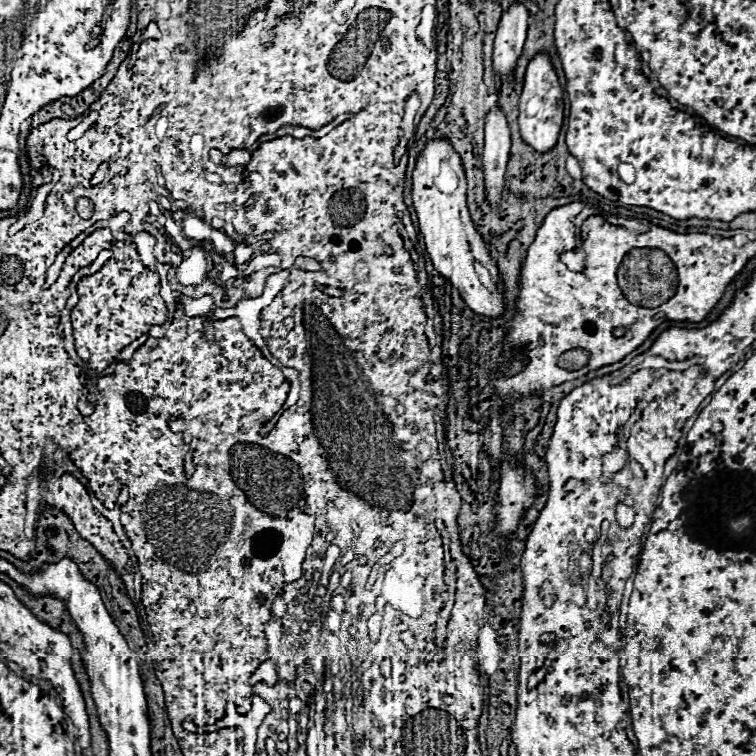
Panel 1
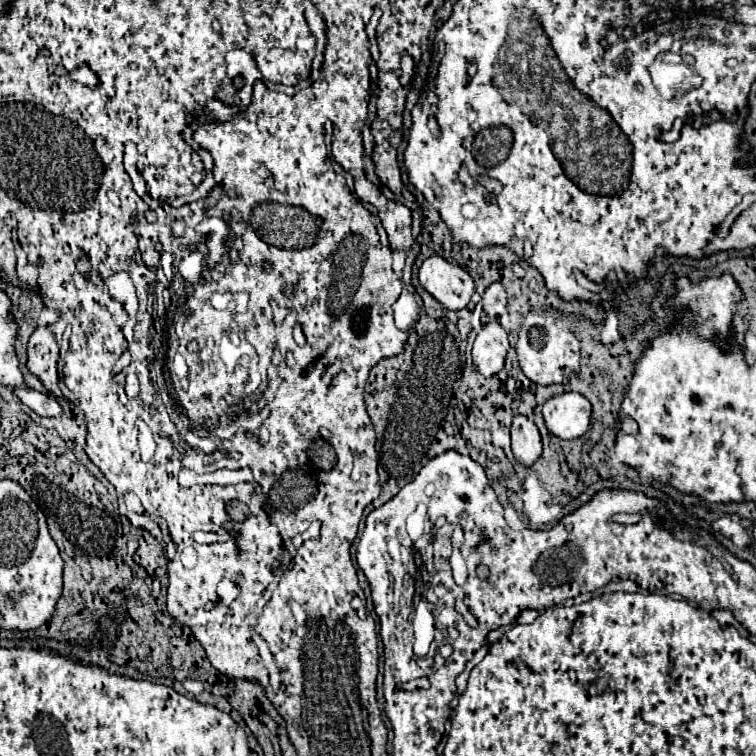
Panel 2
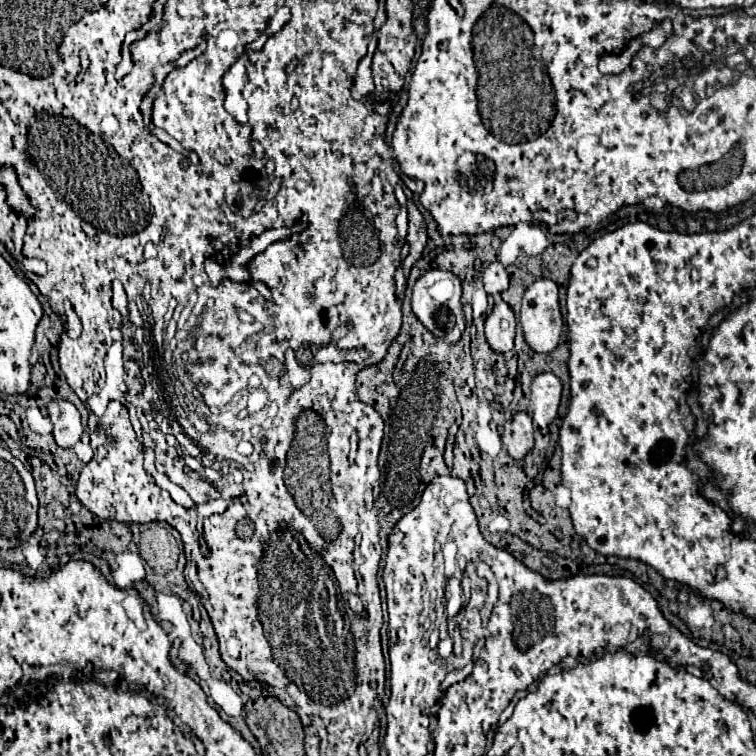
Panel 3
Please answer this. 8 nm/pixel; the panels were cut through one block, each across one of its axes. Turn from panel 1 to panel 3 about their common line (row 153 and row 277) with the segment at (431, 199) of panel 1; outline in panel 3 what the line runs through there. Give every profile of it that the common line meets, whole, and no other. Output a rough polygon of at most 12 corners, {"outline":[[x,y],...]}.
{"outline":[[428,270],[412,312],[440,342],[460,342],[466,322],[460,280]]}

